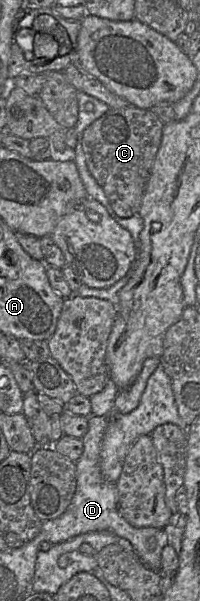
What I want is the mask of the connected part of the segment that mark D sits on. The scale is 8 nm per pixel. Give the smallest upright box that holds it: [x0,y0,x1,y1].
[39,414,168,571]

